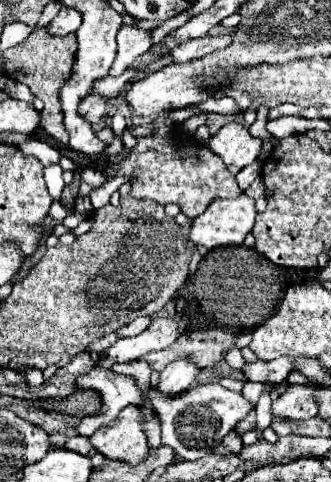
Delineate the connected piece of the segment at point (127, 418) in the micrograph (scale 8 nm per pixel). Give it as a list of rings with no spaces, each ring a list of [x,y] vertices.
[[[129,405],[119,413],[111,427],[99,427],[91,437],[91,445],[109,459],[123,459],[131,465],[141,463],[149,455],[147,435],[143,431],[143,409]]]

